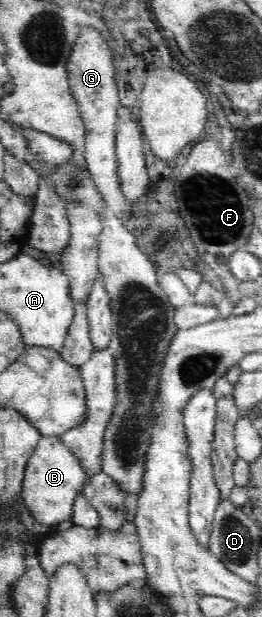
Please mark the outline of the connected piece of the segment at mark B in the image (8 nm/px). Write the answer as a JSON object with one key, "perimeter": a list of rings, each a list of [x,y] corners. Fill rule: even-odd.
{"perimeter":[[[42,436],[25,465],[22,496],[33,517],[39,523],[55,529],[62,521],[71,519],[74,501],[86,483],[86,469],[80,459],[65,445],[62,436]]]}

